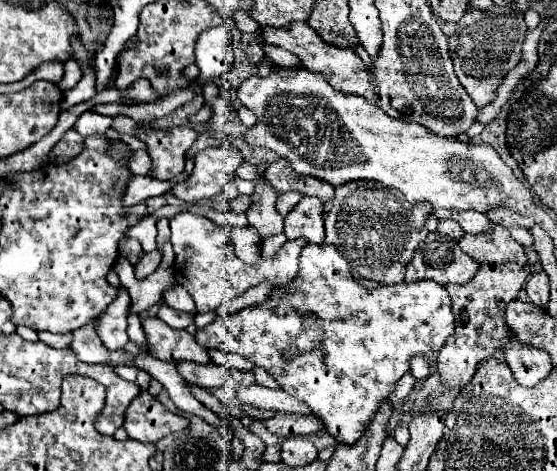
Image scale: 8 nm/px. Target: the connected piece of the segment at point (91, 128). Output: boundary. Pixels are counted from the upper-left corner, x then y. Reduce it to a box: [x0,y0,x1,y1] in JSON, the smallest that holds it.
[75,111,113,137]

